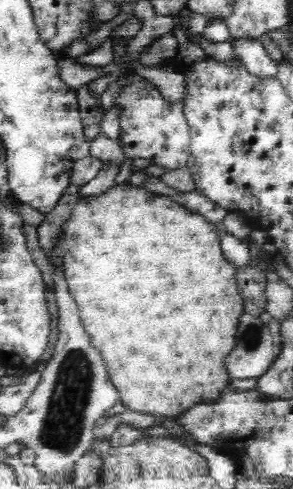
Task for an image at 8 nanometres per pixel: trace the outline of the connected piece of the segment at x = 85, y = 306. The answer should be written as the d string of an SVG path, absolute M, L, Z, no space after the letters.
M114 186L100 197L81 199L72 210L66 228L66 260L64 260L64 275L70 286L70 293L80 309L80 319L88 337L90 345L100 351L102 361L110 383L118 391L119 400L126 409L152 417L157 424L168 419L180 421L190 409L198 405L216 405L224 391L230 387L231 377L228 373L227 357L235 346L235 335L239 315L243 309L243 299L238 293L235 280L235 265L224 260L224 255L218 246L217 230L219 227L208 223L203 217L180 207L167 197L155 194L136 186Z

